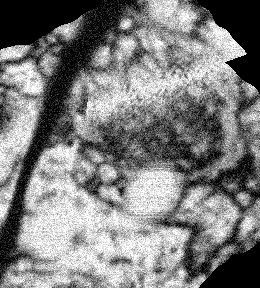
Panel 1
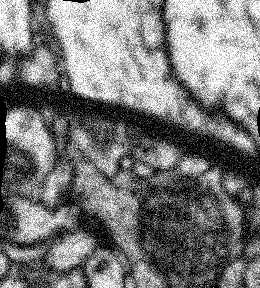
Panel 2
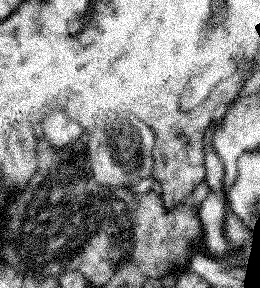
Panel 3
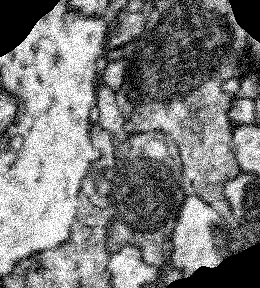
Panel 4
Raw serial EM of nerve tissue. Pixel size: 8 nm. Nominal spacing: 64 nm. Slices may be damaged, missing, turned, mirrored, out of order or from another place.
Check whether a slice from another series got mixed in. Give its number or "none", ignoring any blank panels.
none

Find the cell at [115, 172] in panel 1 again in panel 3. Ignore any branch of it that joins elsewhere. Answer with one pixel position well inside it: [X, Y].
[54, 125]

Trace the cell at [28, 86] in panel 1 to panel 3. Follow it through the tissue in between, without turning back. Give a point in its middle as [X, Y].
[242, 125]

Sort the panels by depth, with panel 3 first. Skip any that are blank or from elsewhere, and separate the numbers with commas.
3, 2, 4, 1

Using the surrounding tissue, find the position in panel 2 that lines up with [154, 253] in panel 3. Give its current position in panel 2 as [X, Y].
[120, 224]

